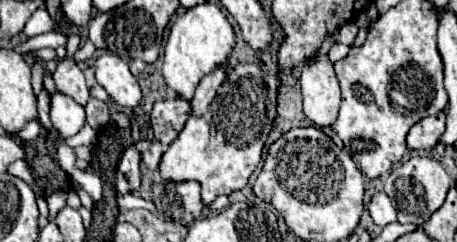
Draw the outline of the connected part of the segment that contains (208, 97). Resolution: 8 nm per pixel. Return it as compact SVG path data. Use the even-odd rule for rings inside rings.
M218 67L218 71L214 71L214 75L206 75L206 79L202 79L194 97L190 99L192 115L202 117L208 111L208 105L212 103L212 99L216 95L216 89L220 87L220 83L224 79L226 79L226 67Z

